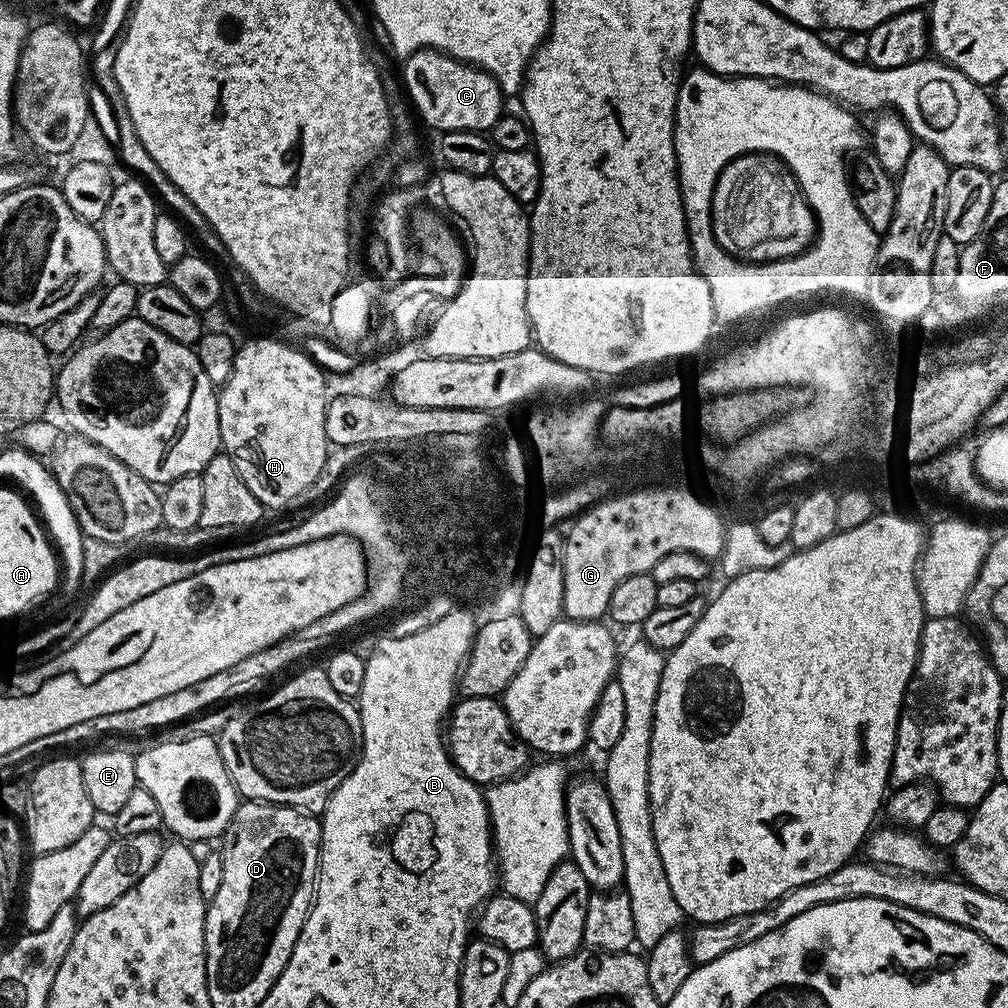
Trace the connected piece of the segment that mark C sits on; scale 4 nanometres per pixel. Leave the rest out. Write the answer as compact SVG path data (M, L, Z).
M423 48L403 61L404 76L402 75L402 88L410 101L411 107L429 124L436 128L437 133L453 132L454 130L466 130L467 132L487 133L499 122L505 111L504 100L506 94L498 86L498 82L489 72L483 72L473 64L465 64L462 60L455 60L445 52L436 48Z

